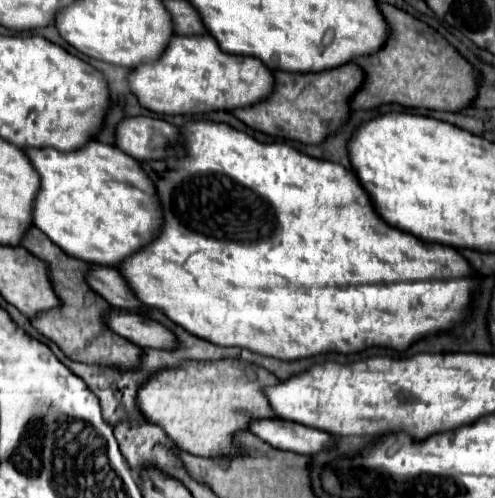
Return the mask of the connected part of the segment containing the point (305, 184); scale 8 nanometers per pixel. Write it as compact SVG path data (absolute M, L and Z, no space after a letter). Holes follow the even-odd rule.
M194 121L184 125L182 133L188 141L188 153L184 157L170 157L164 161L142 163L148 175L154 179L158 195L162 199L164 229L152 241L152 245L142 247L138 253L130 255L120 265L120 271L124 273L128 285L132 285L132 291L136 293L136 297L140 297L142 303L148 303L148 307L164 311L176 325L184 327L188 333L222 347L244 347L248 351L266 357L270 355L282 361L296 361L322 353L350 355L354 351L364 351L368 347L388 347L394 351L406 351L418 339L446 331L468 317L470 311L468 305L472 299L472 279L470 275L460 277L460 273L464 273L464 257L460 255L460 251L440 243L422 241L402 229L388 225L382 217L378 217L372 199L368 199L364 187L360 185L360 181L356 181L356 175L352 171L344 169L338 163L312 159L304 153L298 153L286 143L270 143L270 145L260 143L252 135L232 129L230 125L224 123ZM456 277L460 277L458 285L462 285L462 289L470 289L470 295L448 289L450 287L448 281Z

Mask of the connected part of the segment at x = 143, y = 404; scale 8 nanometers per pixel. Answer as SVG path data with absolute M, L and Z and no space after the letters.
M246 361L186 363L180 369L164 371L146 381L138 393L138 409L150 423L160 425L182 451L218 457L220 453L232 453L232 433L248 431L248 425L256 419L278 417L264 393L266 387L278 383L278 377Z

